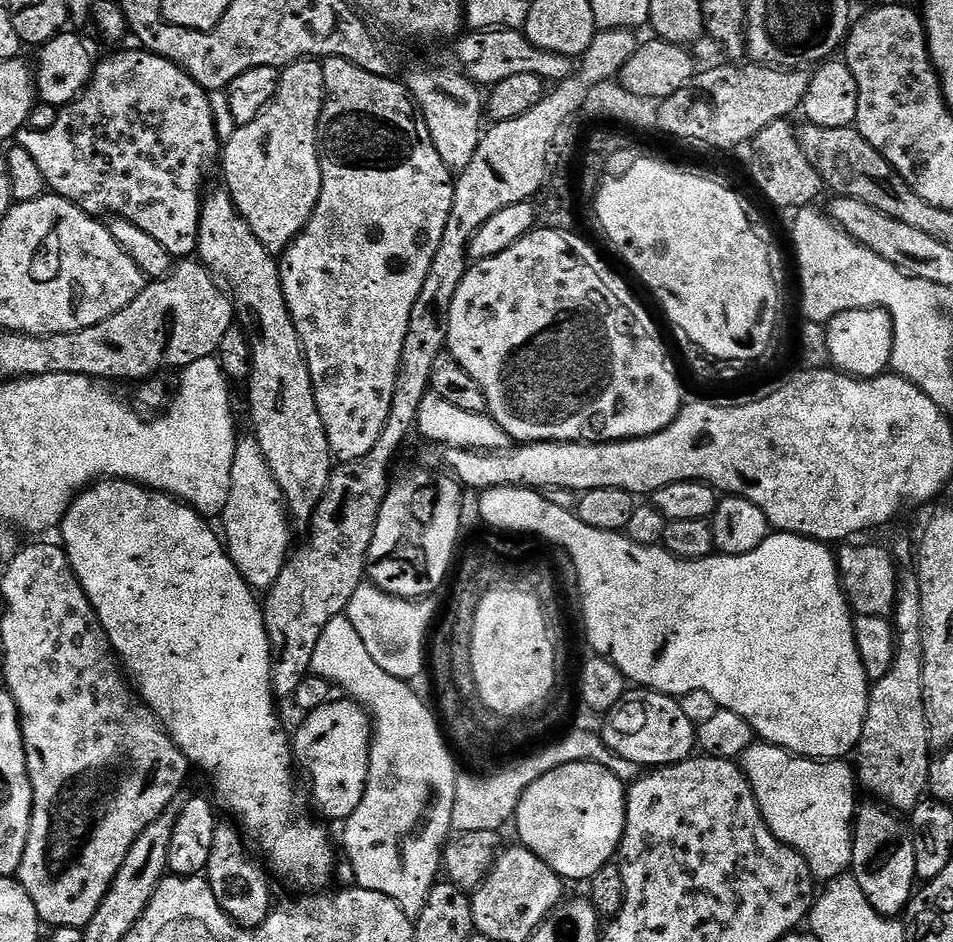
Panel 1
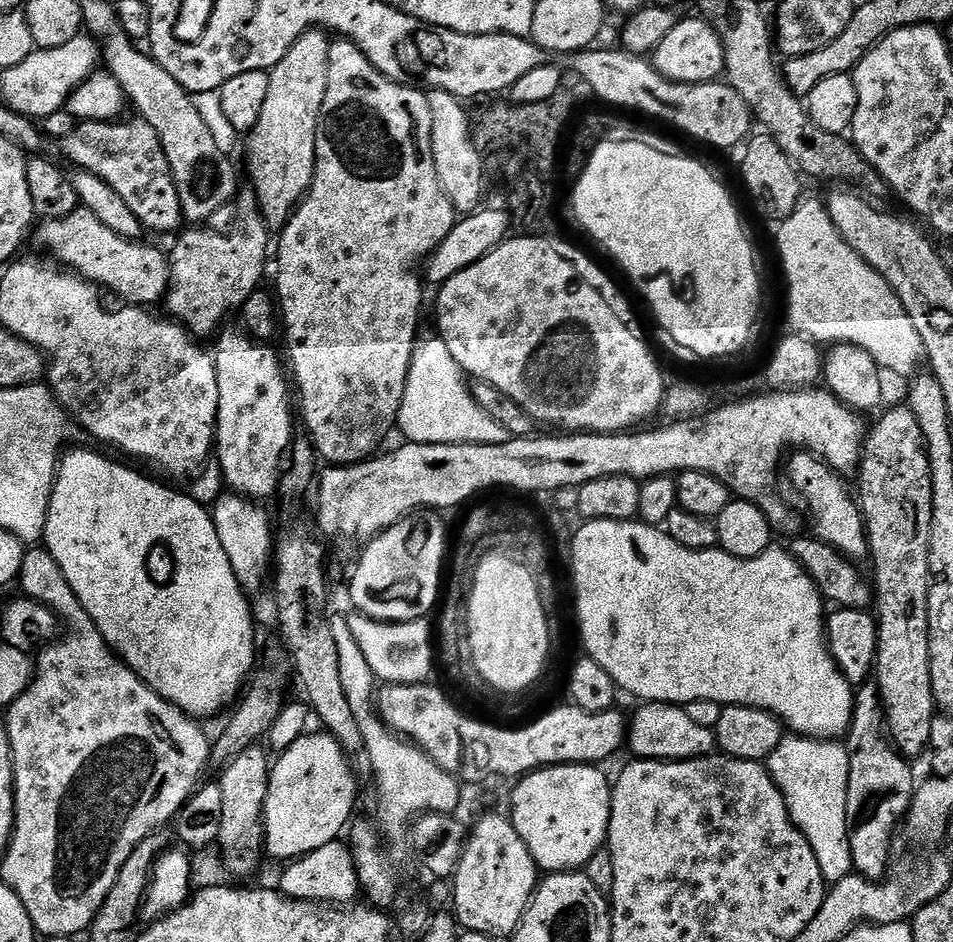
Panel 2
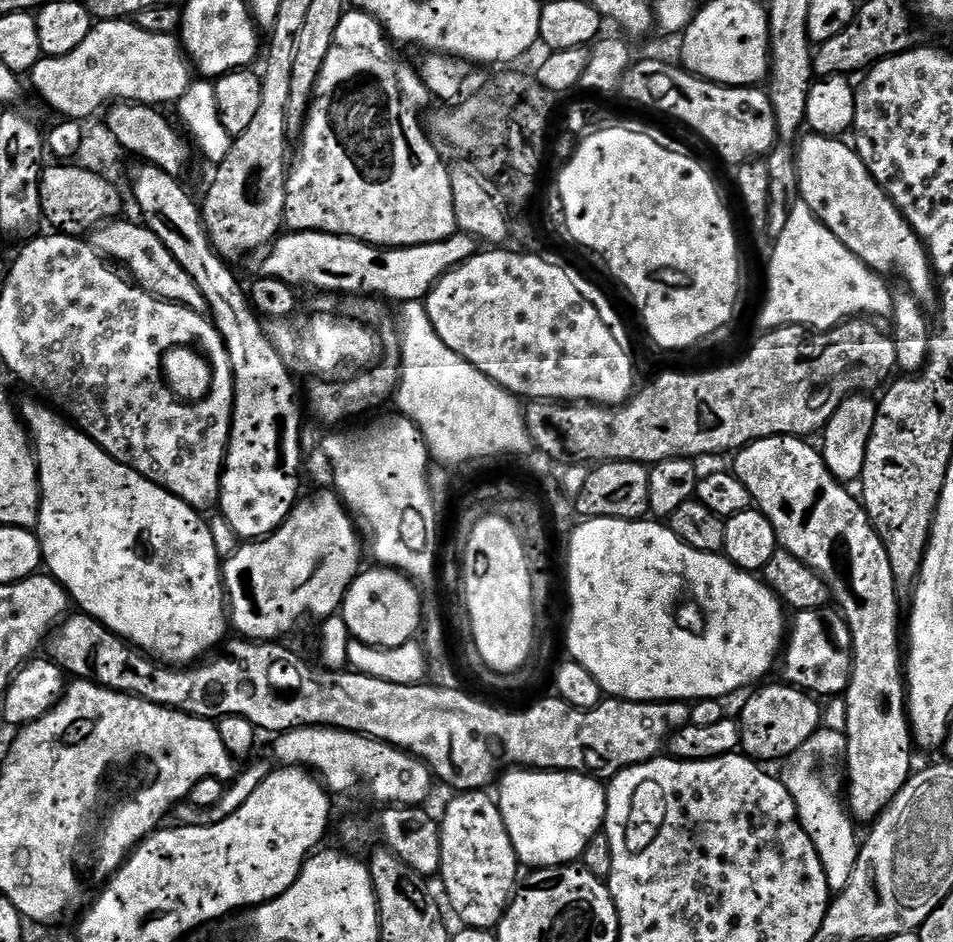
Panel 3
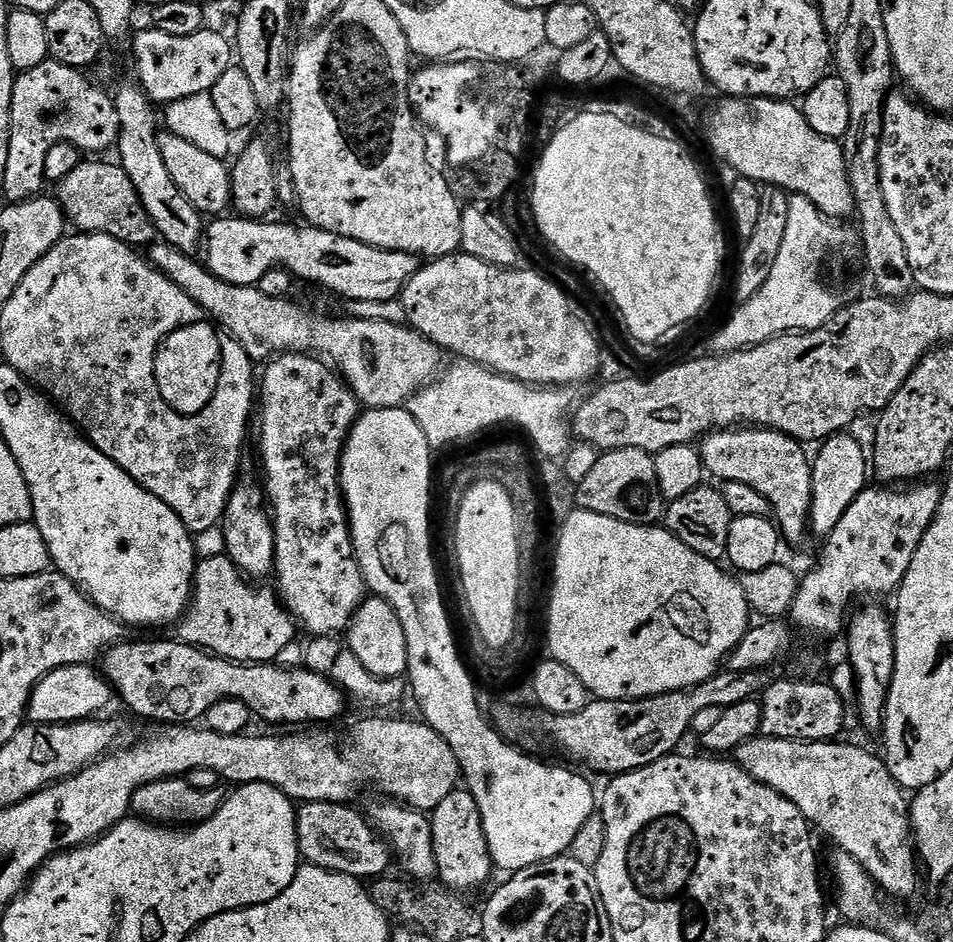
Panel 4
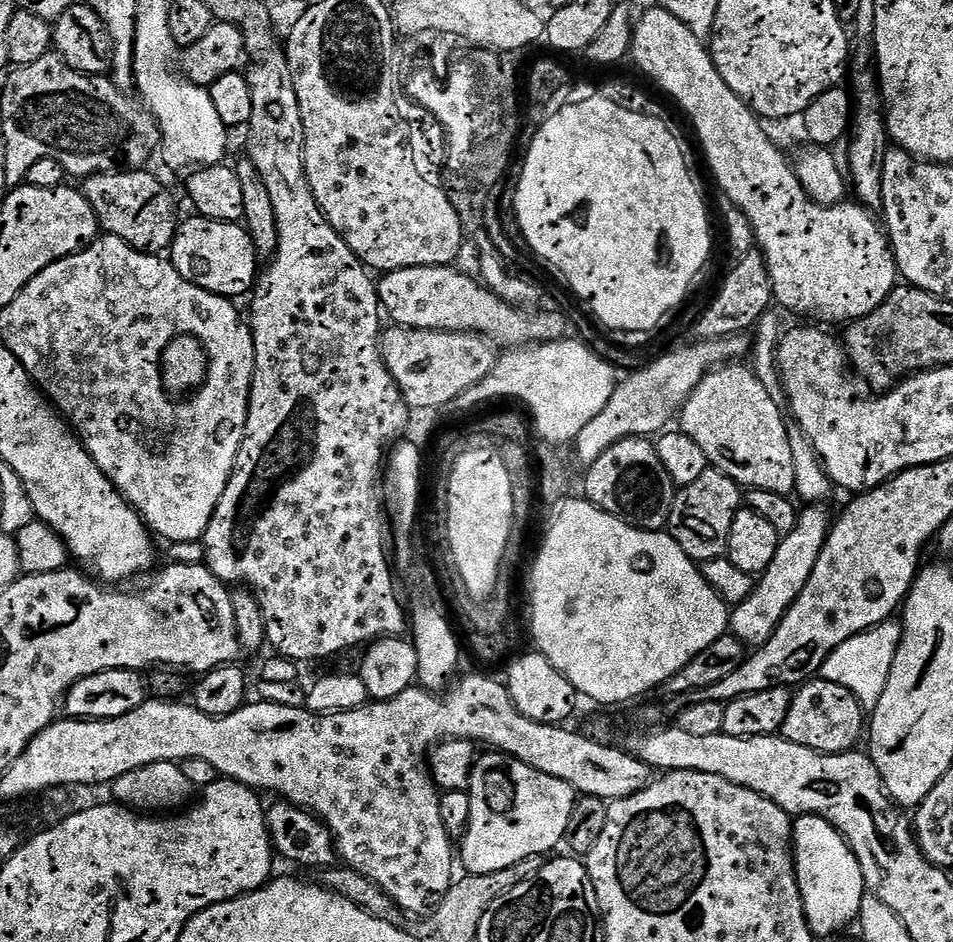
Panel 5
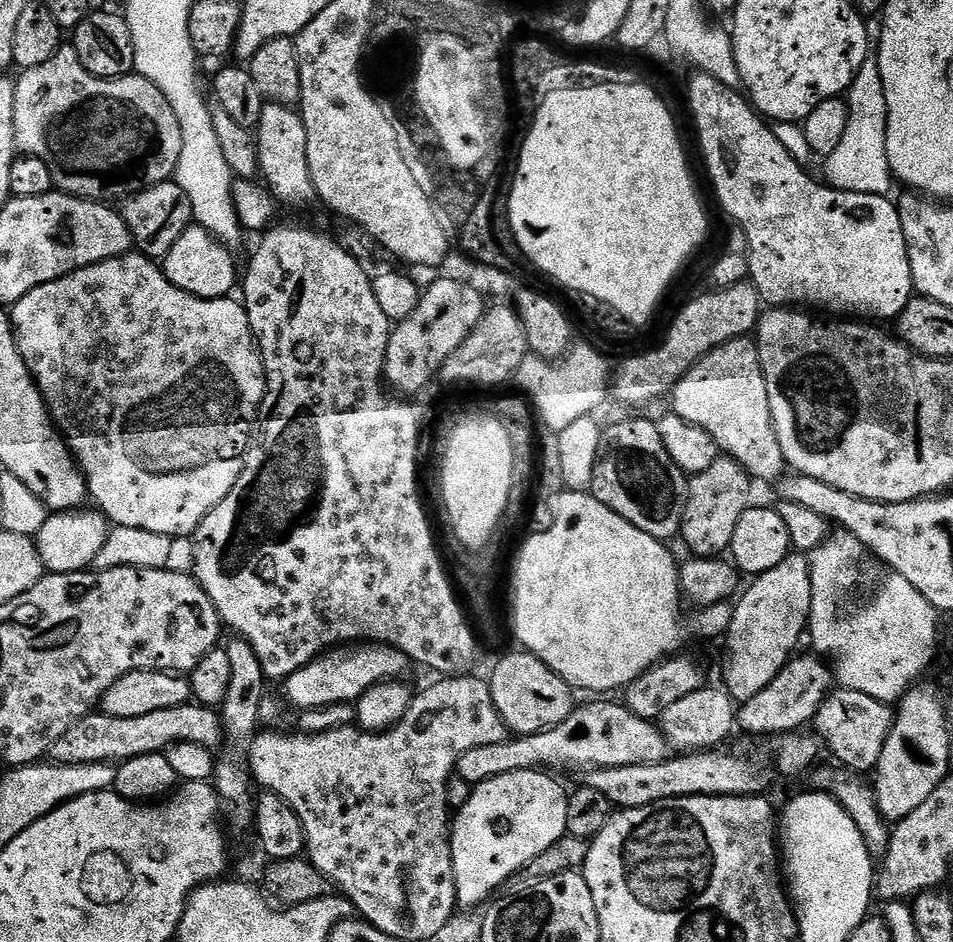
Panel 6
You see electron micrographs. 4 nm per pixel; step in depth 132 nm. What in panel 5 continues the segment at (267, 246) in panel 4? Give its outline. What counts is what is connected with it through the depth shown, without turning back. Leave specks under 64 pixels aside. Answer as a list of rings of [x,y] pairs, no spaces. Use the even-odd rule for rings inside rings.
[[[192,214],[185,224],[183,221],[176,229],[170,259],[178,274],[186,278],[186,282],[212,292],[215,296],[247,297],[258,279],[256,247],[247,228],[240,222],[227,224],[221,220],[211,220],[199,214]]]

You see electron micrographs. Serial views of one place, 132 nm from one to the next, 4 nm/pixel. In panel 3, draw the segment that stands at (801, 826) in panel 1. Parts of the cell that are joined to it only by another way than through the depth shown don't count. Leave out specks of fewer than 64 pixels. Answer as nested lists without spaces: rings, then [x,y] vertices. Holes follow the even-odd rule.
[[[821,726],[793,756],[787,757],[783,765],[784,772],[782,771],[786,790],[790,790],[790,798],[794,798],[796,803],[800,824],[806,830],[806,834],[810,834],[810,842],[814,842],[814,850],[818,850],[822,870],[826,870],[828,890],[832,894],[840,892],[846,886],[846,882],[850,882],[850,874],[854,874],[854,862],[858,858],[861,846],[858,836],[856,840],[857,825],[842,799],[841,785],[839,788],[835,778],[824,776],[823,772],[823,768],[831,760],[841,759],[843,751],[843,731],[839,727]]]

